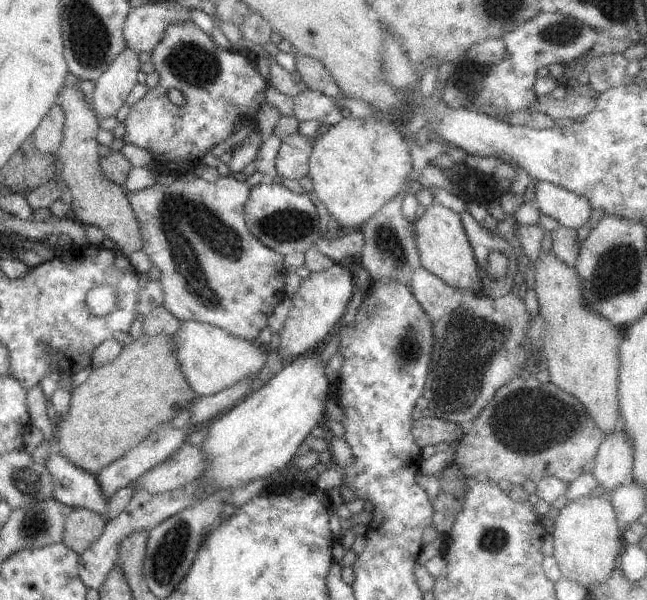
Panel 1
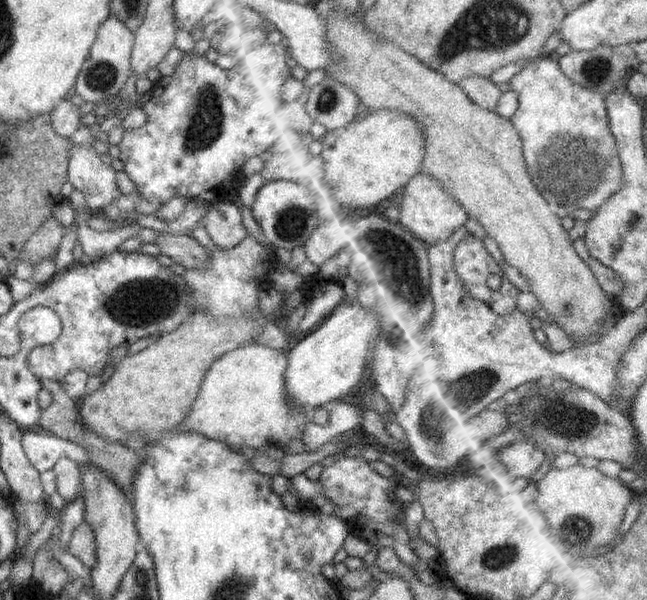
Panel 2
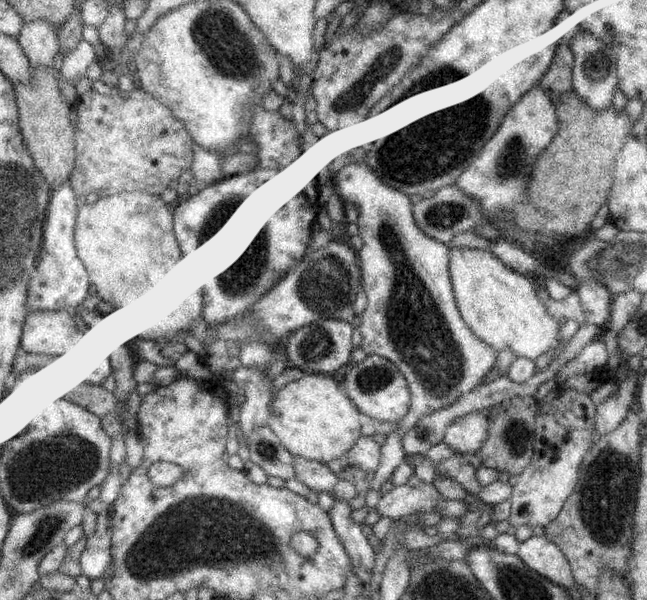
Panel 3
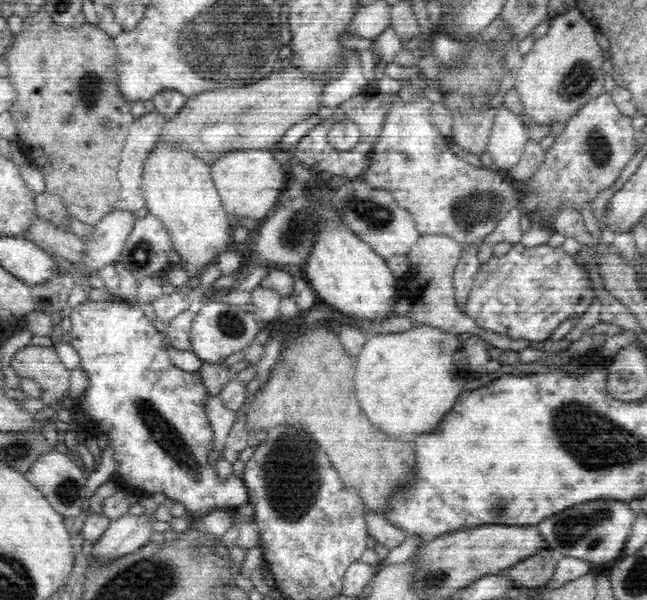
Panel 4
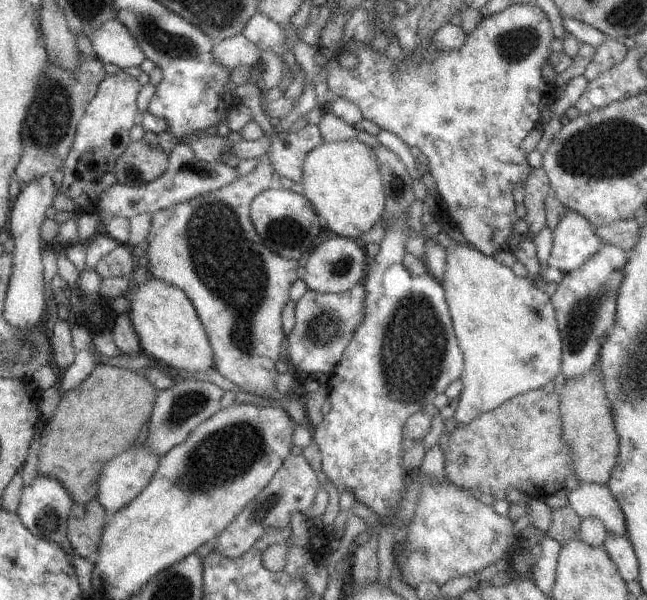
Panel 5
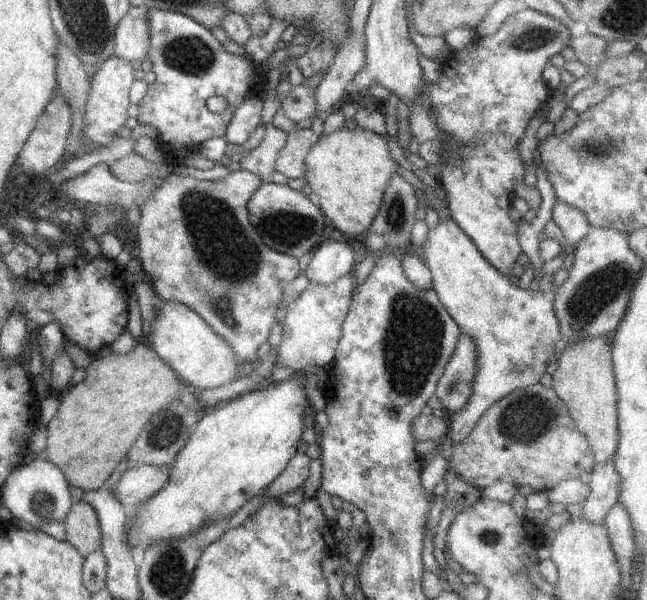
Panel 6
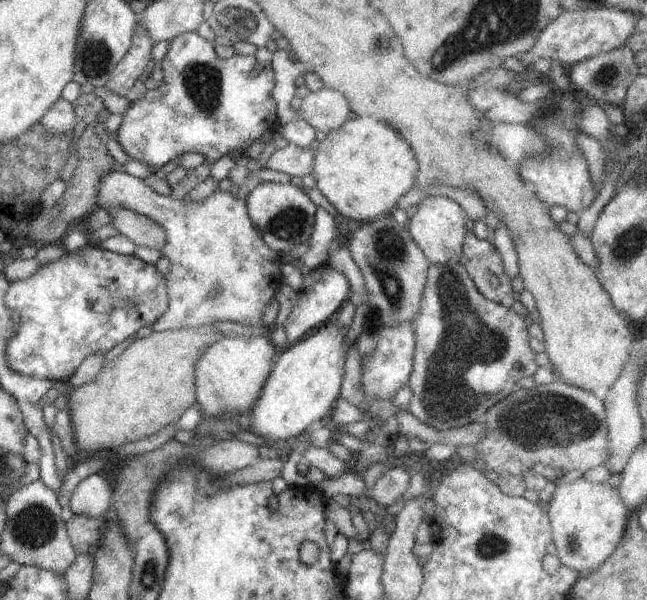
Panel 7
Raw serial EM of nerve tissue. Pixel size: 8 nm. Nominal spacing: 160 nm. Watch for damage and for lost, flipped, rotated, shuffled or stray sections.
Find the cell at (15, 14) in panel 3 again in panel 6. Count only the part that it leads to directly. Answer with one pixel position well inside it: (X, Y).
(619, 530)

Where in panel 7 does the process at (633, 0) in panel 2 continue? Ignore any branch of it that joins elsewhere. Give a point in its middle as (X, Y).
(574, 35)

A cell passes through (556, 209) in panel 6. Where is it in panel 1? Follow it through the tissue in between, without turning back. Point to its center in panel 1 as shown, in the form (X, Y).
(571, 210)

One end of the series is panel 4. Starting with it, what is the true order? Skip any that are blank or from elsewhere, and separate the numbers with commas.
4, 2, 7, 1, 6, 5, 3

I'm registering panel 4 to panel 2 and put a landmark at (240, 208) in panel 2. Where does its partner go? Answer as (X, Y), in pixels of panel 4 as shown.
(215, 371)

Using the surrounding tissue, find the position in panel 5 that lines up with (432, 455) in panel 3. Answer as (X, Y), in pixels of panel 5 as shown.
(227, 157)

